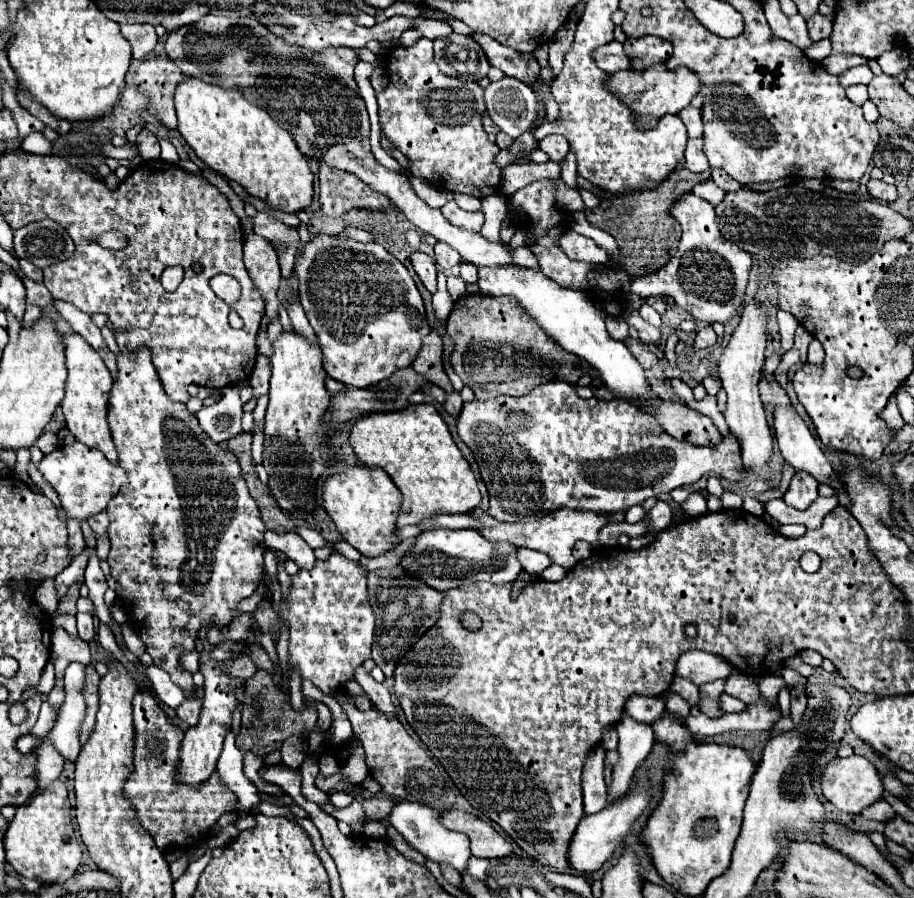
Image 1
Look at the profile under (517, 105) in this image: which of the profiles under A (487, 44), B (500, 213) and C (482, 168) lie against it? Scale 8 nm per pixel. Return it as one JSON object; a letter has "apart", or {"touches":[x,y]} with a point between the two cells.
{"A":{"touches":[518,79]},"B":"apart","C":{"touches":[483,100]}}

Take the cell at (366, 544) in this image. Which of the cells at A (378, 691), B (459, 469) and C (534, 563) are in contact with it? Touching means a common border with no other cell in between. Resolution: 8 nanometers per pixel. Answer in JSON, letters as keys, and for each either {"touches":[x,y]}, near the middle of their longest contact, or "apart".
{"A":"apart","B":{"touches":[392,482]},"C":"apart"}

